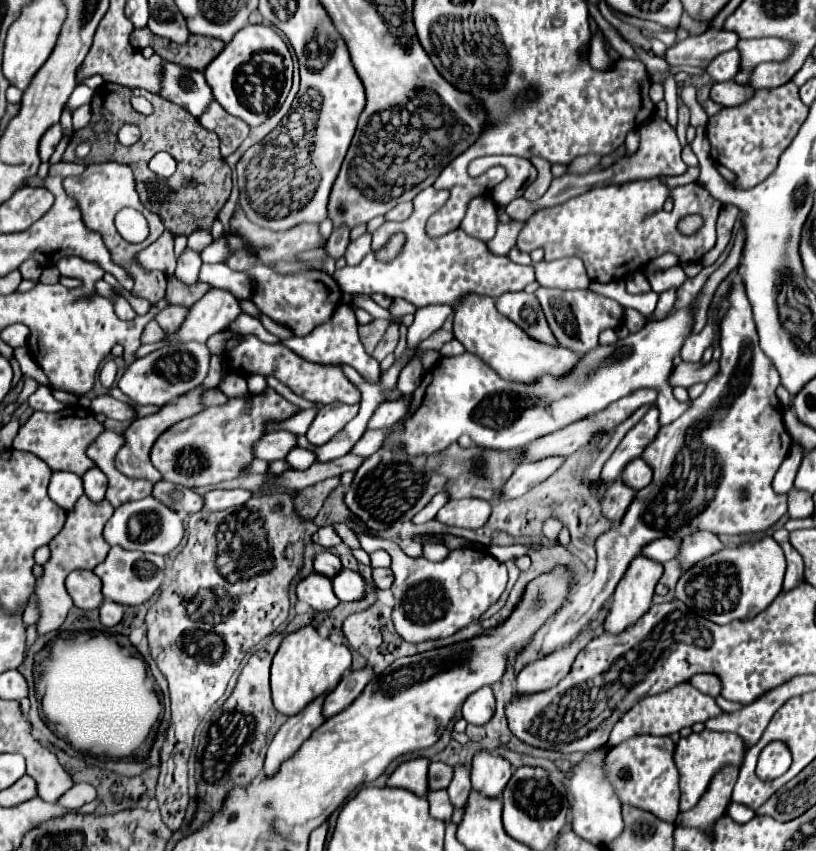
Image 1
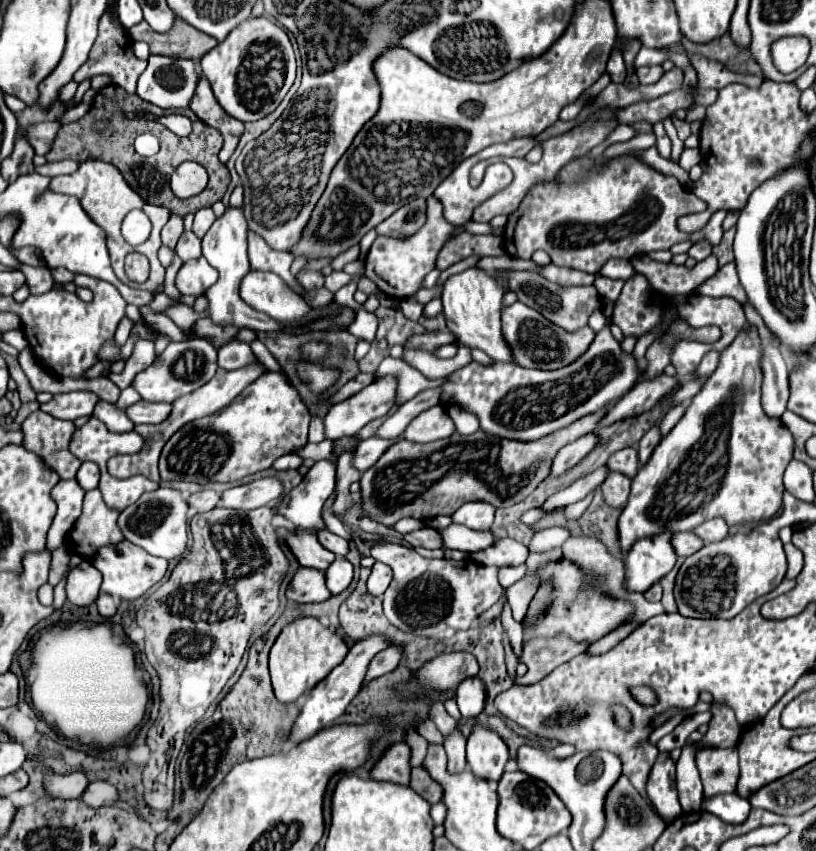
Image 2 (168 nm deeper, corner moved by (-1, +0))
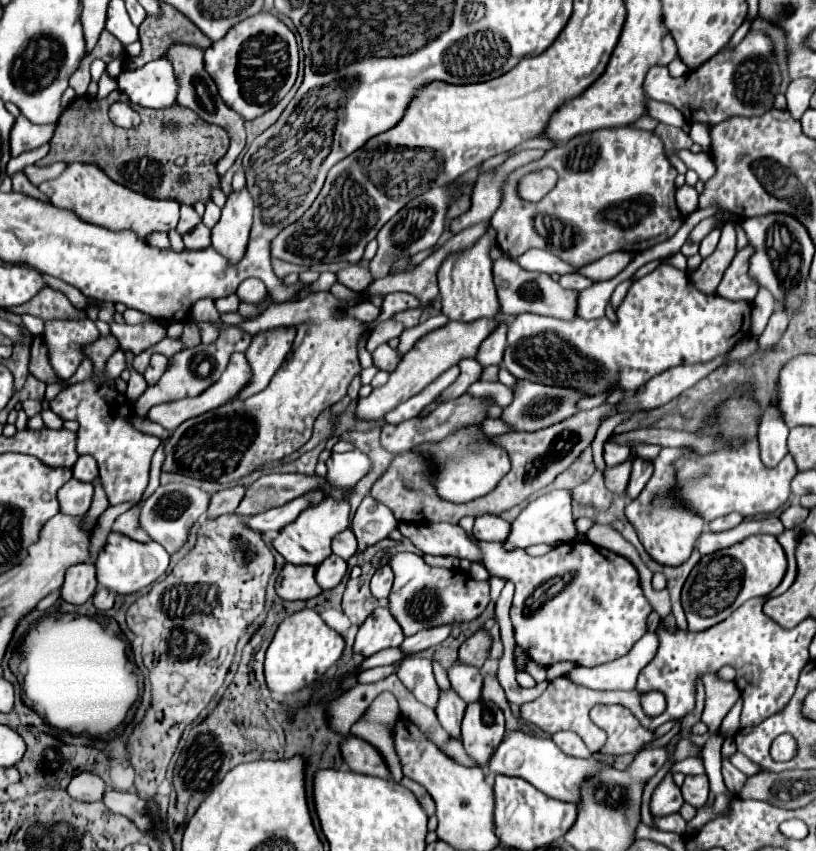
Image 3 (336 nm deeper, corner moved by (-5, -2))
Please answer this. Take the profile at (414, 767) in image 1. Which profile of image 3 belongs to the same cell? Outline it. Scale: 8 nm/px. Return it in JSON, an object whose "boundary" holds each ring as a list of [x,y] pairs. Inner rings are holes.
{"boundary":[[[350,738],[342,742],[342,756],[344,762],[358,774],[392,780],[390,768],[386,766],[382,754],[362,738]]]}

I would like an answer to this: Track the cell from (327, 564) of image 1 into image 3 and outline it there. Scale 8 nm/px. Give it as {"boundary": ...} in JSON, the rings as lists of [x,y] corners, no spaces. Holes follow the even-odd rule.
{"boundary":[[[332,498],[322,500],[318,506],[312,510],[304,510],[292,526],[286,526],[280,530],[278,538],[274,538],[272,546],[286,558],[290,564],[310,564],[310,566],[320,566],[330,554],[330,542],[332,536],[340,534],[342,530],[348,528],[348,514],[350,514],[350,504],[346,500],[336,502]]]}

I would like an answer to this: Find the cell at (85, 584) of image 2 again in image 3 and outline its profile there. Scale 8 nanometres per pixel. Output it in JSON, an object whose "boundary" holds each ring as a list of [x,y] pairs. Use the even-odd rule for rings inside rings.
{"boundary":[[[90,562],[74,564],[66,570],[62,598],[70,604],[86,604],[96,592],[96,566]]]}

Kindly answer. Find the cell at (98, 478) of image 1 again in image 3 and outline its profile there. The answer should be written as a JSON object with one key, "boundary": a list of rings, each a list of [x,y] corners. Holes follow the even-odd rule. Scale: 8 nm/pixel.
{"boundary":[[[80,456],[78,462],[72,466],[74,478],[80,482],[94,482],[98,478],[98,464],[92,456]]]}

